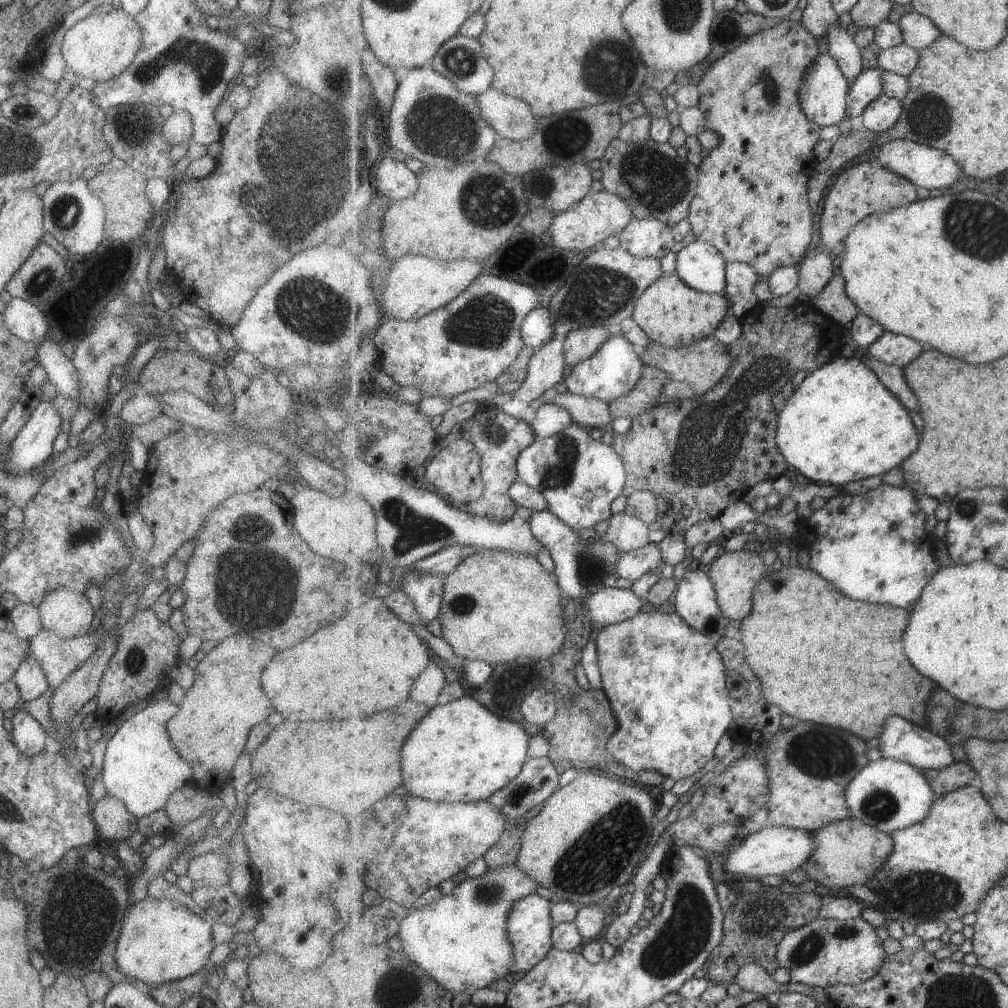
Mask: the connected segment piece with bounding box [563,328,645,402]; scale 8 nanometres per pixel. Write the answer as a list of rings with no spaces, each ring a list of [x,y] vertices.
[[[613,329],[614,332],[603,346],[589,360],[575,365],[572,372],[564,378],[564,384],[572,393],[597,398],[605,402],[615,401],[624,397],[637,386],[643,376],[645,362],[640,356],[640,349],[624,337],[622,331]]]

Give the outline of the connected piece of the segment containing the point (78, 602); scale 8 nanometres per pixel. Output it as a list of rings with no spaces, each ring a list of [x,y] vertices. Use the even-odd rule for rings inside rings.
[[[57,588],[53,592],[47,592],[37,608],[42,628],[51,630],[59,638],[85,634],[91,626],[94,614],[83,592],[69,588]]]

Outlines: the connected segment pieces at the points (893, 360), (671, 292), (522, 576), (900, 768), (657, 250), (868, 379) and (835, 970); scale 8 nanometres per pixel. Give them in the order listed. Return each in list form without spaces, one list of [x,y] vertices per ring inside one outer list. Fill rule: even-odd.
[[[886,331],[875,344],[867,349],[867,355],[885,364],[907,368],[911,362],[923,354],[925,346],[909,336]]]
[[[664,274],[641,295],[632,317],[653,343],[679,348],[713,336],[721,322],[725,320],[727,312],[729,299],[725,293],[695,290],[678,274]]]
[[[481,549],[479,552],[475,552],[473,556],[465,558],[463,564],[460,564],[451,572],[451,574],[444,575],[445,582],[445,596],[443,604],[438,616],[438,620],[441,624],[444,639],[454,648],[459,657],[465,659],[482,659],[492,665],[496,665],[503,662],[513,662],[519,660],[521,656],[525,658],[539,658],[539,660],[547,660],[554,654],[557,654],[563,644],[565,644],[565,637],[567,636],[567,628],[565,628],[565,610],[559,596],[560,583],[558,578],[553,579],[551,574],[541,566],[535,556],[525,556],[525,554],[513,554],[509,550],[487,550]]]
[[[883,756],[880,760],[869,761],[869,766],[865,766],[853,778],[853,782],[847,789],[847,795],[853,817],[889,834],[923,822],[938,798],[932,784],[921,769],[908,762]]]
[[[656,218],[637,219],[620,232],[621,247],[639,258],[667,256],[675,246],[675,228]]]
[[[837,357],[820,366],[793,390],[779,414],[777,444],[792,468],[813,483],[845,486],[855,480],[879,476],[899,467],[919,446],[919,432],[895,394],[881,382],[881,378],[865,364],[863,358]]]
[[[817,917],[785,936],[777,951],[777,963],[789,970],[791,981],[813,987],[863,984],[879,974],[888,961],[883,940],[876,931],[877,928],[861,917],[845,920]]]

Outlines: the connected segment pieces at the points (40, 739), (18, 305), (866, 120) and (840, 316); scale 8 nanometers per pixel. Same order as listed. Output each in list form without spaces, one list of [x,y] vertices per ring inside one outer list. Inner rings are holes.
[[[20,704],[15,708],[10,721],[12,722],[11,740],[21,754],[33,756],[44,750],[43,744],[49,735],[45,732],[46,728],[25,712]]]
[[[10,297],[2,315],[9,332],[21,340],[38,344],[48,335],[45,317],[29,301]]]
[[[883,93],[864,110],[862,124],[867,130],[875,133],[884,133],[897,124],[903,110],[904,103],[902,100],[891,98]]]
[[[841,273],[835,275],[825,290],[810,302],[817,311],[833,318],[841,326],[849,327],[862,314],[859,306],[849,298],[845,276]]]

